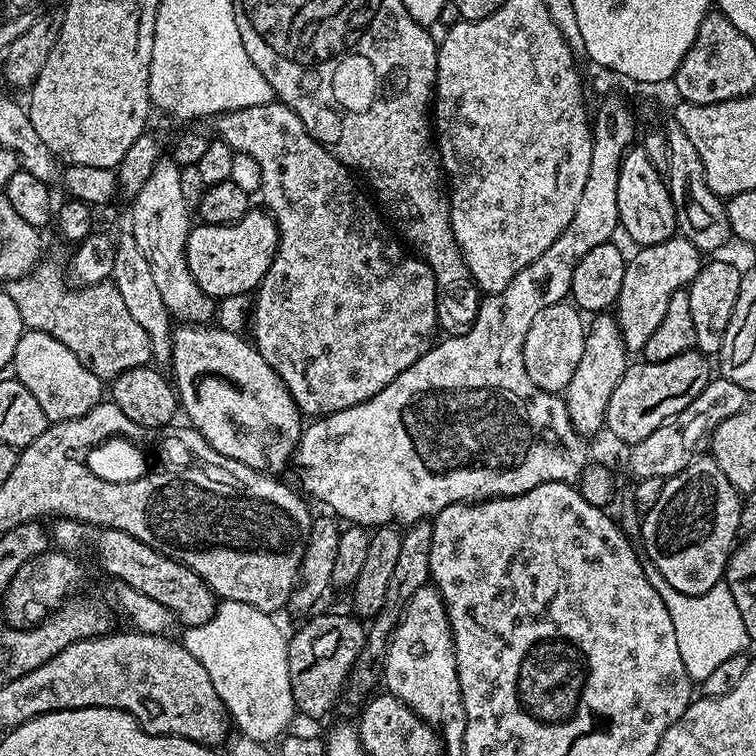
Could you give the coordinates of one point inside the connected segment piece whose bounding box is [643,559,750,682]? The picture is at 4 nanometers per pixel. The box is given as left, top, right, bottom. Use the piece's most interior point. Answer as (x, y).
(709, 628)

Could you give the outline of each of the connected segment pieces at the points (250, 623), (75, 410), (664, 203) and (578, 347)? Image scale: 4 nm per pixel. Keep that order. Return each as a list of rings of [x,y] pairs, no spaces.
[[[226,600],[217,605],[210,622],[185,629],[182,637],[184,648],[202,662],[202,666],[210,675],[214,690],[227,707],[231,721],[239,728],[237,731],[259,744],[277,741],[288,730],[286,728],[296,716],[293,690],[290,686],[289,639],[274,620],[275,617],[271,613],[260,611],[249,603]]]
[[[25,331],[12,363],[16,365],[15,379],[21,380],[26,390],[38,398],[49,422],[76,419],[102,400],[102,381],[86,370],[86,366],[82,366],[82,362],[78,362],[78,358],[74,358],[74,354],[50,334]]]
[[[642,146],[629,148],[620,163],[618,214],[620,224],[626,226],[631,237],[642,245],[666,242],[677,235],[676,207],[672,201],[669,181],[656,169],[654,162],[650,162],[650,154],[646,154]]]
[[[568,302],[546,306],[546,310],[530,322],[530,330],[526,333],[524,361],[530,382],[547,392],[563,393],[570,378],[574,378],[574,370],[578,370],[578,361],[582,359],[585,331],[586,320],[579,308]]]

